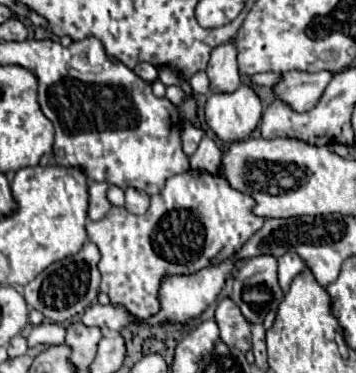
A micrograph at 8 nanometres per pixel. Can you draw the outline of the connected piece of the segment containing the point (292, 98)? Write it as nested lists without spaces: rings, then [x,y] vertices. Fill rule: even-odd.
[[[289,71],[275,85],[275,95],[285,103],[289,103],[295,111],[307,111],[319,101],[319,95],[323,93],[331,77],[333,73],[329,71],[319,71],[319,73]]]

